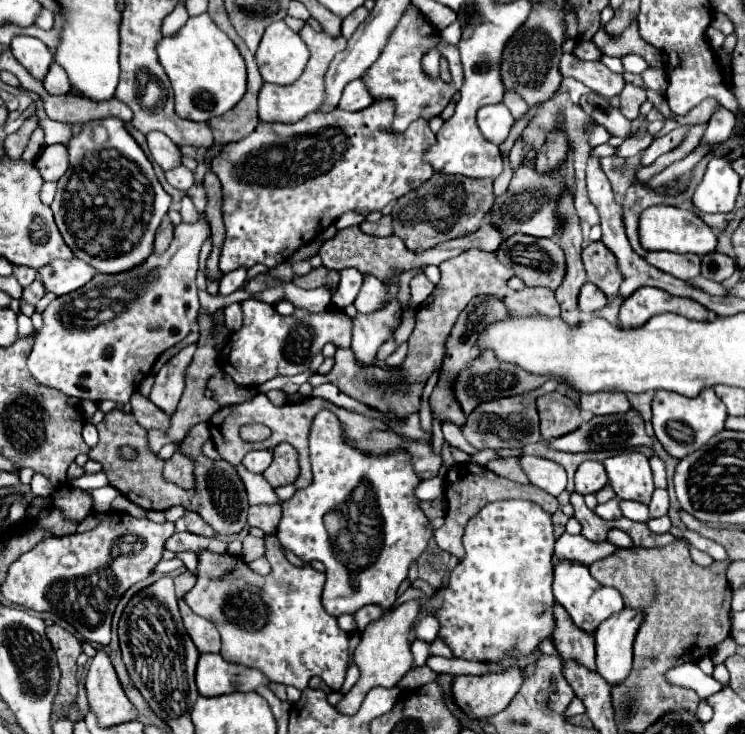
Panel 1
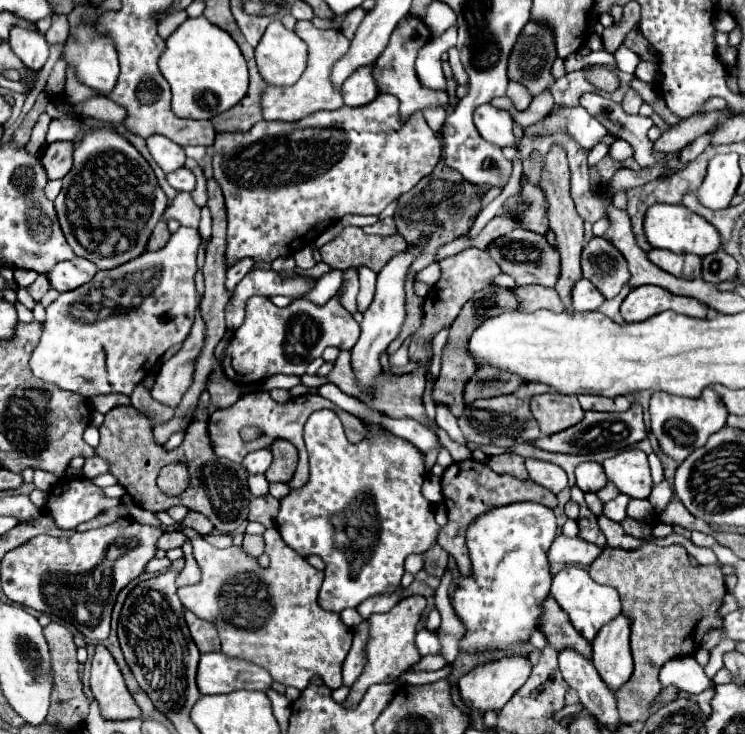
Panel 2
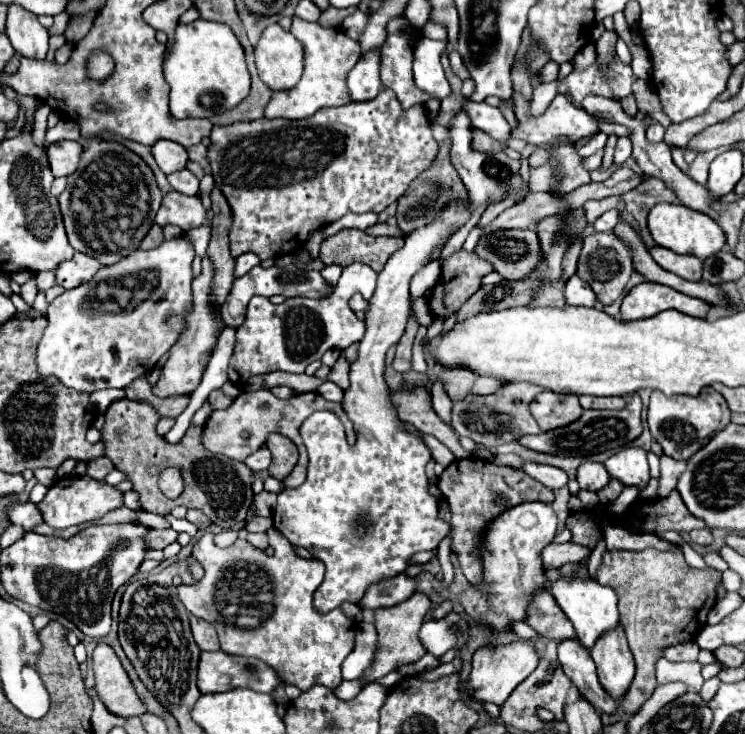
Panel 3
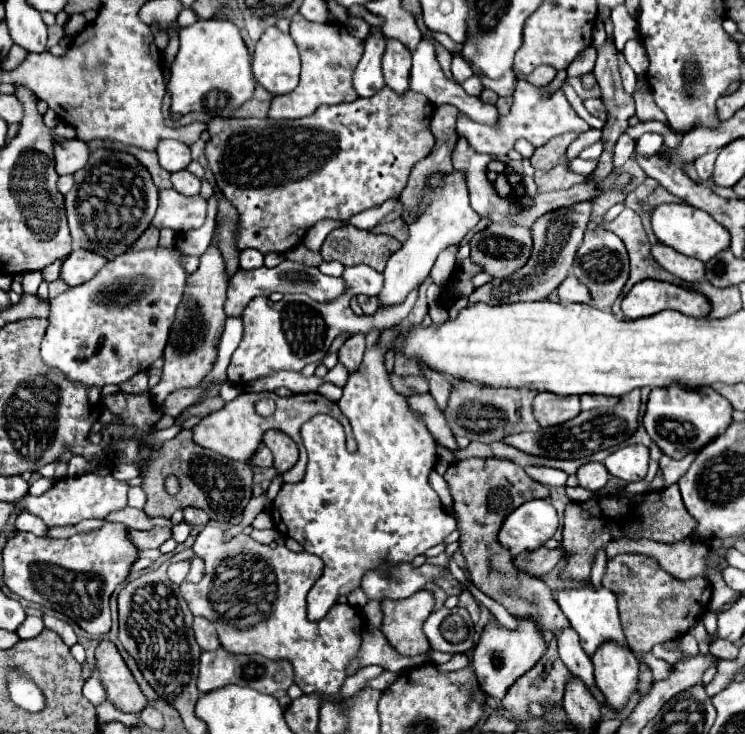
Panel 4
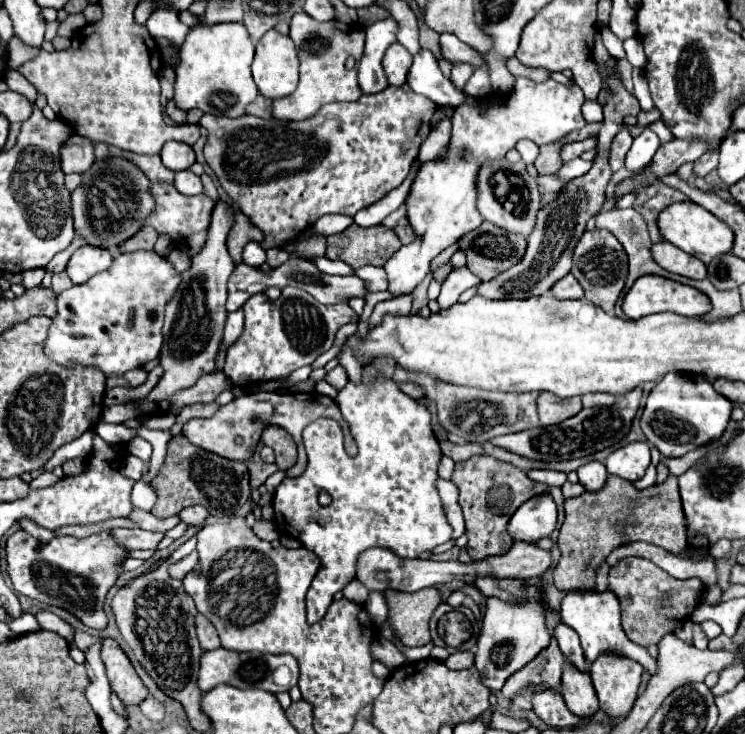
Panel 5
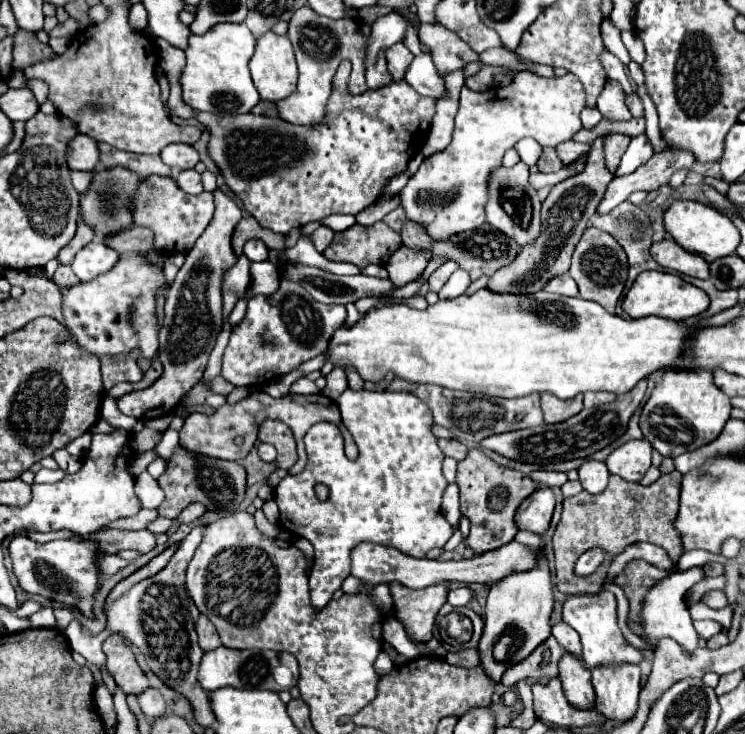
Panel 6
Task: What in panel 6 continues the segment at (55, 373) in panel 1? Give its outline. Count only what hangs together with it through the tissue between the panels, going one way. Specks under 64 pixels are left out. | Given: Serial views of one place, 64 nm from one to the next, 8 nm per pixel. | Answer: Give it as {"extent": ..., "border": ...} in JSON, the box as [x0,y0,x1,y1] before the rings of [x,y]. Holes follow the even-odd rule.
{"extent":[64,256,166,358],"border":[[[122,256],[110,272],[64,290],[64,326],[76,342],[94,356],[128,354],[130,350],[140,348],[144,358],[152,358],[158,348],[154,296],[160,286],[166,286],[166,278],[162,270],[146,260],[146,256]]]}

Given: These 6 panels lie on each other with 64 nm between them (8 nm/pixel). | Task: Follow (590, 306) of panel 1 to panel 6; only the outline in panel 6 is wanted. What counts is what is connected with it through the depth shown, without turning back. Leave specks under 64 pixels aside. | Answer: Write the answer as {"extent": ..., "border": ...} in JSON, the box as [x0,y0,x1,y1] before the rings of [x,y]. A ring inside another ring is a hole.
{"extent":[544,274,578,296],"border":[[[560,274],[552,280],[548,280],[544,284],[544,290],[560,294],[560,296],[578,296],[578,286],[576,286],[576,282],[572,280],[570,274]]]}

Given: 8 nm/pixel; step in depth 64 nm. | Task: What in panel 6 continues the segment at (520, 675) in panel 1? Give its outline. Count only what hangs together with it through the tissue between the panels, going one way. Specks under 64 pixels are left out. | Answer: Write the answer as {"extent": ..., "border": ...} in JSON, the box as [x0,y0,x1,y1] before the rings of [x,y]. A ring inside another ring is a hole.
{"extent":[478,548,554,682],"border":[[[532,548],[536,554],[536,566],[526,572],[510,574],[500,582],[490,586],[488,602],[484,608],[484,634],[480,638],[478,650],[482,658],[482,668],[492,680],[500,682],[504,670],[510,664],[524,660],[540,642],[550,636],[550,614],[554,608],[554,586],[550,578],[548,560],[544,548]]]}

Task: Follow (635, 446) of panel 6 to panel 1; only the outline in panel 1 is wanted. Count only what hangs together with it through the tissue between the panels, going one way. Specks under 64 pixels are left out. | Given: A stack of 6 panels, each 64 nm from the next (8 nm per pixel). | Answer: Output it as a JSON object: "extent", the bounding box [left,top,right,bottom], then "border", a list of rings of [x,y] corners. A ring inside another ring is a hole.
{"extent":[604,450,654,504],"border":[[[632,450],[606,458],[604,468],[608,474],[608,482],[612,484],[618,498],[636,500],[644,504],[650,502],[654,482],[648,458],[642,452]]]}

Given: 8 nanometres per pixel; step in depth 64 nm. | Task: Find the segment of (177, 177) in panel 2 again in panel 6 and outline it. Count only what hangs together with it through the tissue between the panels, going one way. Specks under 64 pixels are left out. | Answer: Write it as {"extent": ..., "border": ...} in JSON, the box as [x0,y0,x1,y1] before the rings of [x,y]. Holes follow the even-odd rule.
{"extent":[176,170,204,194],"border":[[[182,170],[176,178],[178,186],[188,192],[188,194],[200,194],[204,188],[202,188],[202,180],[200,180],[200,174],[196,170]]]}

